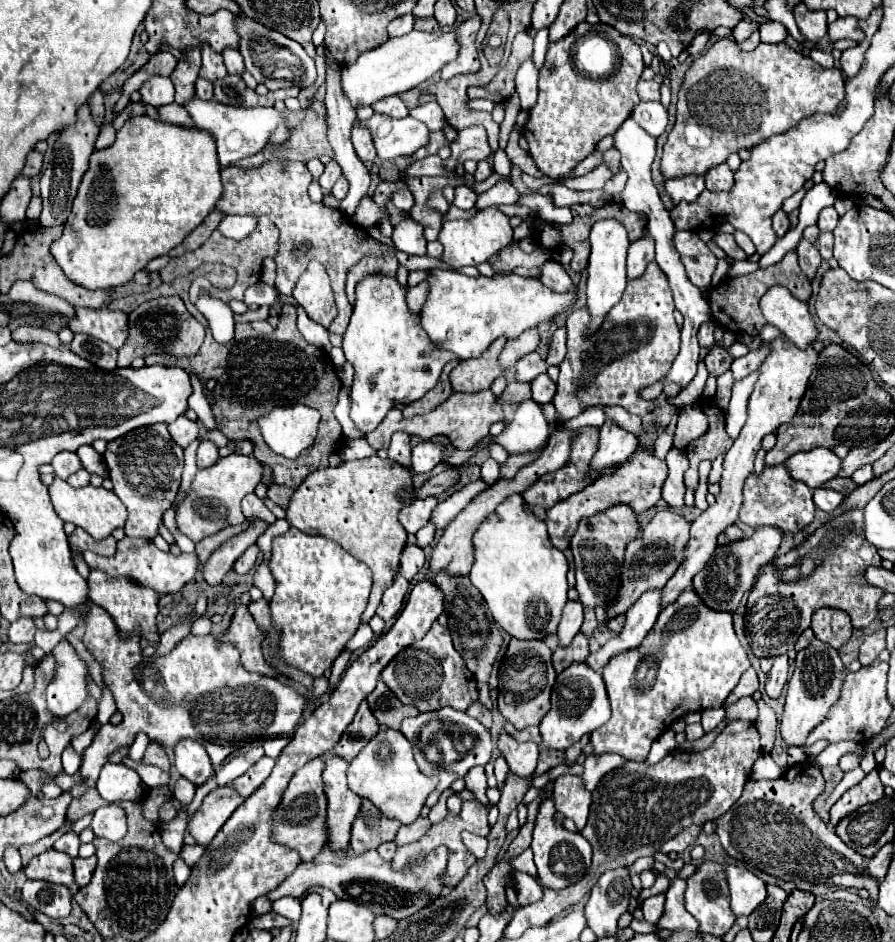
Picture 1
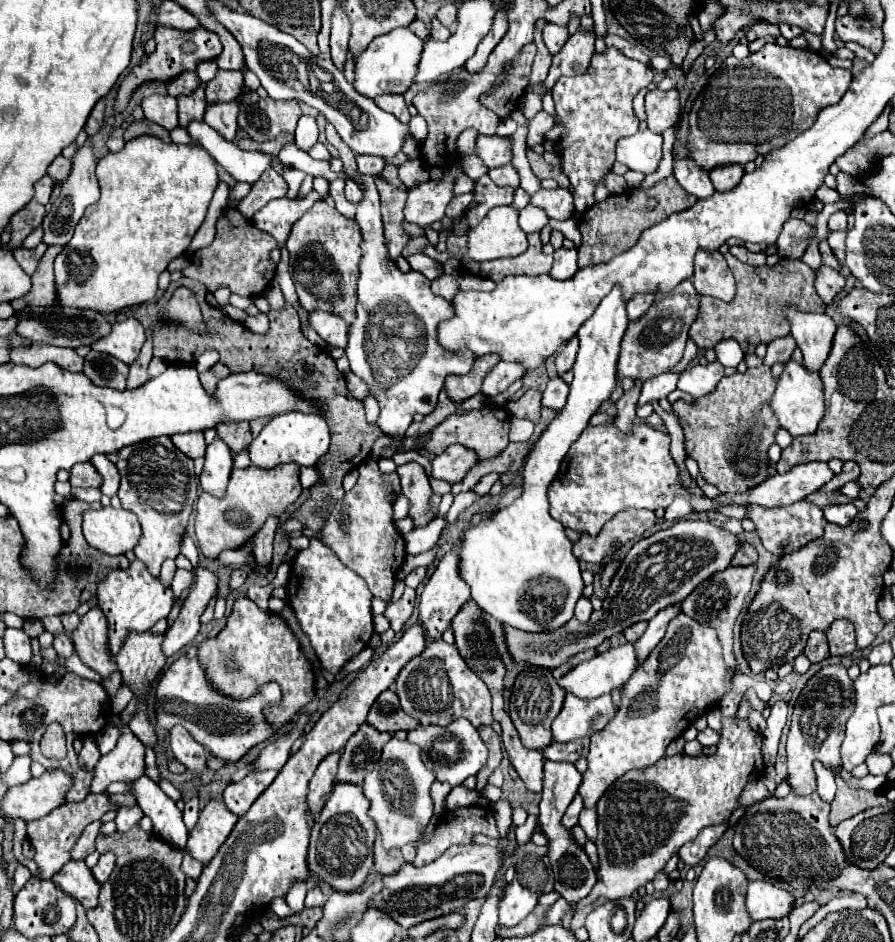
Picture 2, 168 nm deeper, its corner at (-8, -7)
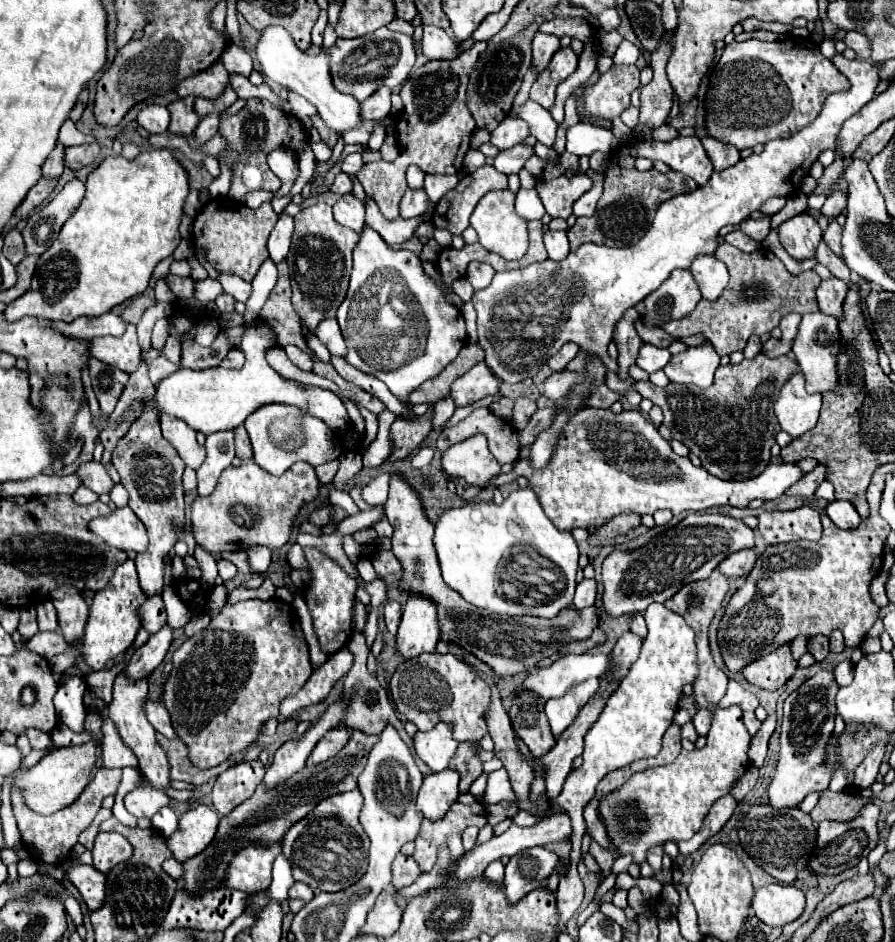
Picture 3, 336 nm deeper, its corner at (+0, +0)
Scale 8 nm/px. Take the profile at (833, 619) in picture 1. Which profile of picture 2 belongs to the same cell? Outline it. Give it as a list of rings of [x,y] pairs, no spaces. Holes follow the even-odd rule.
[[[836,620],[828,630],[828,644],[830,644],[830,654],[832,656],[844,656],[852,654],[856,650],[856,634],[854,626],[848,620]]]

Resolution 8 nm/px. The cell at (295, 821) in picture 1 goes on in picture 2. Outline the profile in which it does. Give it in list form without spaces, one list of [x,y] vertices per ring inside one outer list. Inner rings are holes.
[[[332,752],[328,754],[320,766],[316,768],[312,780],[310,780],[310,792],[308,792],[308,806],[314,818],[318,818],[328,794],[332,792],[332,784],[334,784],[334,776],[336,776],[336,768],[338,768],[338,760],[340,760],[340,752]]]

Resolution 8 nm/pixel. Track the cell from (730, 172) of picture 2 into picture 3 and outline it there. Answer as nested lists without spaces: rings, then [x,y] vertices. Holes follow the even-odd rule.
[[[702,137],[702,145],[704,145],[706,155],[710,157],[710,161],[714,165],[714,171],[724,171],[740,161],[740,153],[732,145],[720,143],[720,141],[710,139],[710,137]]]

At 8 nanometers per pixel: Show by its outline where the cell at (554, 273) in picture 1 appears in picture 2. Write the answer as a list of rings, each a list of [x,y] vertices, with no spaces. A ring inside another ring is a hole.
[[[566,248],[554,250],[554,266],[550,270],[552,278],[566,280],[566,278],[572,278],[572,274],[576,274],[576,270],[578,270],[576,250],[566,250]]]

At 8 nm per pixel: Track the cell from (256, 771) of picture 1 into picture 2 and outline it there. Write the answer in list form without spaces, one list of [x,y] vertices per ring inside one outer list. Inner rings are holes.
[[[262,770],[262,772],[252,772],[240,782],[228,784],[224,790],[224,804],[230,812],[236,816],[244,816],[254,800],[274,782],[278,770]]]

